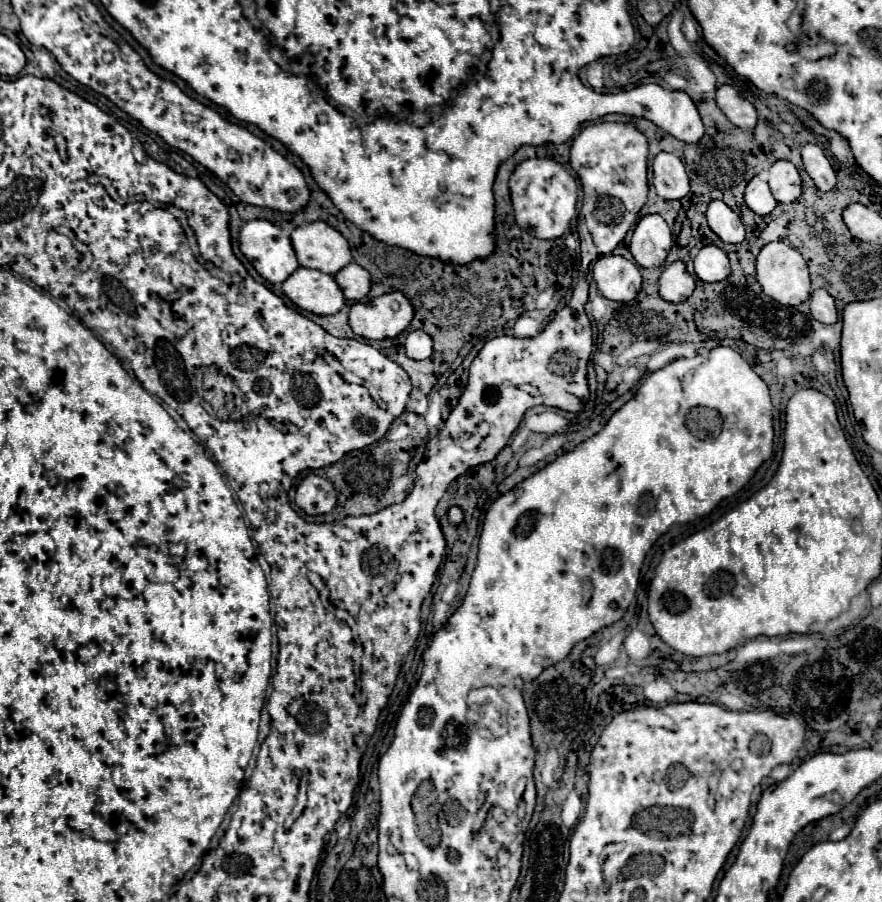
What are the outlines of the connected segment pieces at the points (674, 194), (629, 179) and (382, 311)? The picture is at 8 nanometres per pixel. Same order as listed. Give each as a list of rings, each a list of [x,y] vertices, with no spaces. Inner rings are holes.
[[[670,152],[656,154],[656,158],[652,162],[652,170],[654,170],[652,186],[660,198],[678,200],[690,192],[690,180],[688,180],[686,168],[678,156],[674,156]]]
[[[598,122],[582,128],[578,138],[574,138],[570,148],[570,166],[576,170],[580,182],[582,182],[582,210],[578,216],[578,236],[580,236],[581,265],[579,270],[586,272],[594,258],[600,258],[608,252],[612,252],[622,238],[626,236],[628,228],[636,222],[636,216],[640,208],[646,204],[648,198],[648,142],[642,132],[638,132],[632,124],[616,124],[616,122]]]
[[[400,292],[384,294],[350,308],[350,328],[368,340],[394,338],[410,324],[414,308]]]

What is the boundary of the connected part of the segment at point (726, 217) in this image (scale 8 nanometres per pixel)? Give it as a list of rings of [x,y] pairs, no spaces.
[[[712,200],[706,210],[708,225],[724,242],[740,244],[744,240],[744,226],[740,216],[732,212],[722,200]]]

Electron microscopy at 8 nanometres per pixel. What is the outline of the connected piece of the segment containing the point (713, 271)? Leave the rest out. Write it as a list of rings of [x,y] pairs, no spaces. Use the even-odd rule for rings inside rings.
[[[710,244],[704,246],[694,258],[694,270],[704,282],[720,282],[730,274],[730,262],[724,250]]]

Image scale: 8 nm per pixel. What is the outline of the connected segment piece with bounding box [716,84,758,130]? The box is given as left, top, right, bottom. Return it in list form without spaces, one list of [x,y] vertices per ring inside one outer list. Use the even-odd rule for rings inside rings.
[[[722,84],[716,90],[716,104],[732,124],[744,130],[756,126],[756,120],[758,120],[756,108],[746,98],[742,98],[734,86]]]

